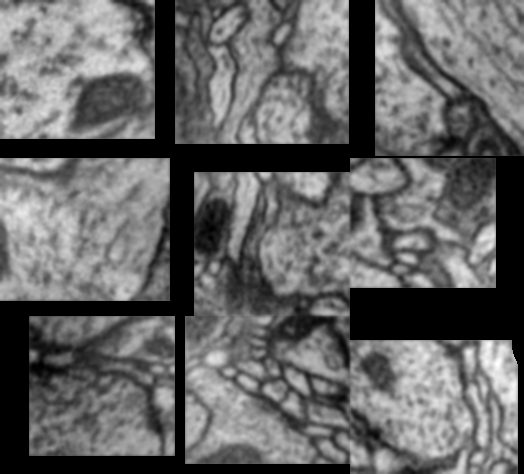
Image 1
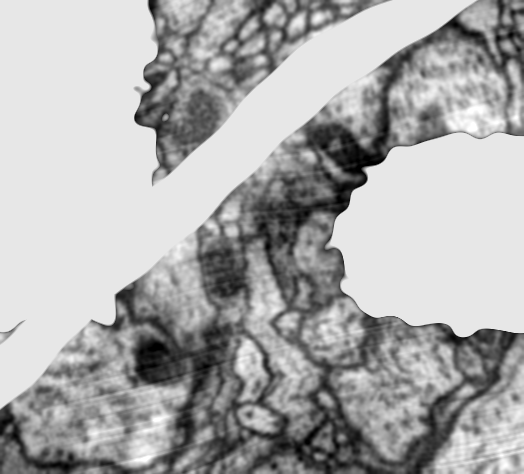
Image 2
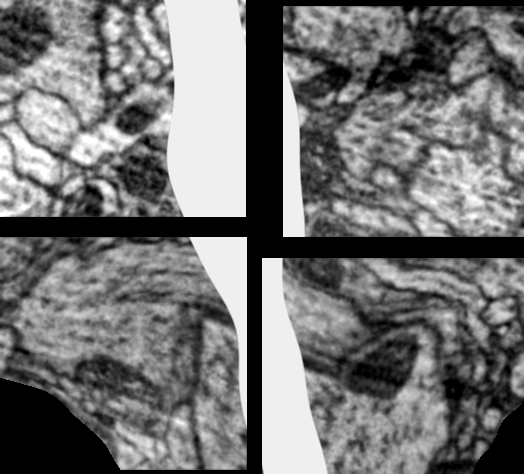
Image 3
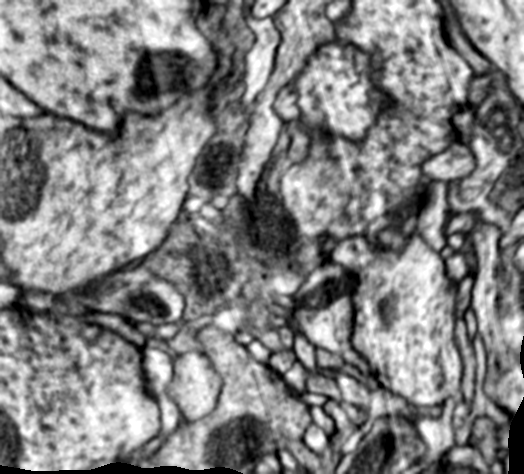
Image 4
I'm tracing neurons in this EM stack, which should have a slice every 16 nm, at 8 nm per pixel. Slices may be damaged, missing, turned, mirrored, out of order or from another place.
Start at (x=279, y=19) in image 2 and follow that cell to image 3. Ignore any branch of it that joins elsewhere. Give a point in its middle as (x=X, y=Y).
(x=115, y=55)

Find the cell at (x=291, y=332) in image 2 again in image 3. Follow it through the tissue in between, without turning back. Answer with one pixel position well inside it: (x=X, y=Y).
(x=434, y=231)

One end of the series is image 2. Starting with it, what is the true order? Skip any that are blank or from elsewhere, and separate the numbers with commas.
2, 1, 4, 3

